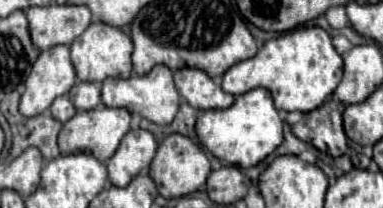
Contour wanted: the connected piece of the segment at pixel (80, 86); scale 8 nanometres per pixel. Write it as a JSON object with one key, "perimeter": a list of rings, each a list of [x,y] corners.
{"perimeter":[[[77,82],[69,90],[69,100],[73,106],[81,110],[93,110],[101,104],[101,86],[99,82]]]}

